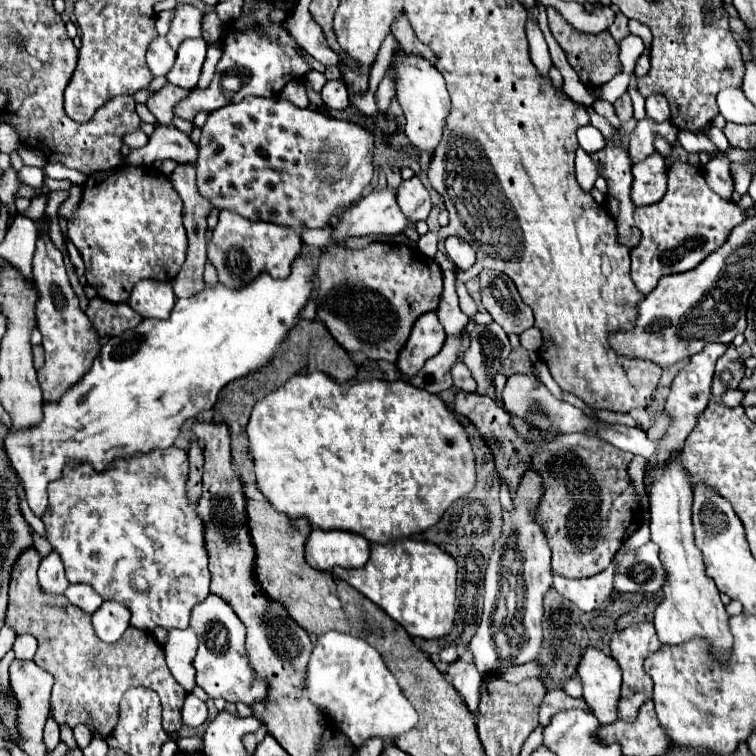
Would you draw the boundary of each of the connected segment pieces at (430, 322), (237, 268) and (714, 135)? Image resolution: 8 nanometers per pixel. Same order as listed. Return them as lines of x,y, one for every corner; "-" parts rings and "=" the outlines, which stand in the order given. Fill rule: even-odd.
433,311
421,315
413,325
413,331
395,363
401,377
411,379
413,375
417,375
417,371
425,365
425,361
437,355
437,351
441,351
443,343
445,343
445,329
439,323
437,315
=
221,211
219,223
213,229
213,237
207,245
207,261
213,263
219,275
219,283
225,287
245,287
261,271
275,279
285,279
291,273
291,263
301,251
301,237
281,225
265,221
249,221
233,211
=
711,125
707,131
705,131
705,134
711,139
711,141
721,150
726,151
729,142
722,132
722,130
718,129
717,127

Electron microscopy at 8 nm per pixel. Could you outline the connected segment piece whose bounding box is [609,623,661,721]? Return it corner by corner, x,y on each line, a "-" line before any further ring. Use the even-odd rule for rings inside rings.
639,623
639,625
631,625
623,631
617,631
611,637
609,647
611,647
611,657
619,663
621,671
623,671
623,687
621,687
621,703
617,703
617,719
633,721
633,719
637,719
639,707
645,701
649,701
653,695
653,679
645,673
643,661
649,653
653,653
661,647
661,641
657,639
653,623

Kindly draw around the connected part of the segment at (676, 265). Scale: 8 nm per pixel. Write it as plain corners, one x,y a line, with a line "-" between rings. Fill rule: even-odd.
675,161
669,167
667,193
659,203
637,207
635,225
641,229
641,243
631,251
631,279
641,293
651,293
663,275
683,273
697,267
711,251
723,245
745,213
709,189
697,165

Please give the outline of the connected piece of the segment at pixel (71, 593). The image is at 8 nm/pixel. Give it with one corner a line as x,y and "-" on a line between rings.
69,585
65,597
85,613
95,613
103,603
103,599
89,585

